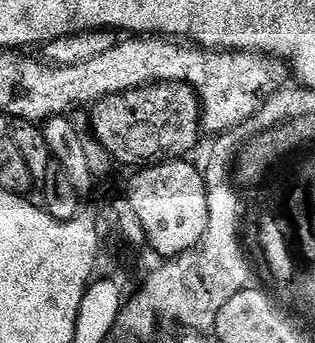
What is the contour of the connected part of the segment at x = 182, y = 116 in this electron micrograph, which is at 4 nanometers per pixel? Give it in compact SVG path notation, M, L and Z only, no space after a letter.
M159 82L156 86L140 86L137 90L119 92L115 96L100 98L94 102L87 114L87 122L93 125L92 137L108 152L118 167L144 168L159 162L184 159L199 141L202 133L200 103L197 93L191 88L182 88L175 82Z

